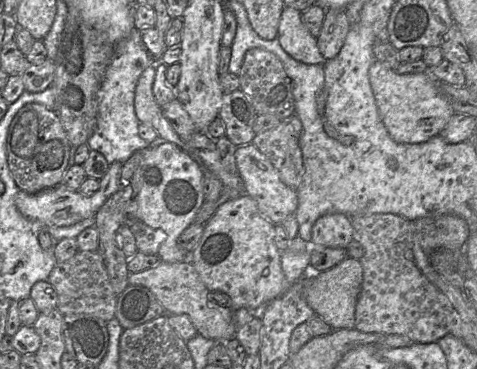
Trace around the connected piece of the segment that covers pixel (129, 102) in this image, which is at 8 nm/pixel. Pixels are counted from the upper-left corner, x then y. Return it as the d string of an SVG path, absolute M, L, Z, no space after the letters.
M134 27L131 33L115 46L114 57L111 64L108 66L103 81L97 93L98 100L98 114L97 124L94 133L88 139L87 145L90 150L97 150L100 152L108 161L109 164L114 162L125 163L133 153L137 150L144 149L147 147L157 147L167 141L161 137L157 137L151 144L142 139L139 136L139 125L140 121L135 113L135 90L142 72L151 64L156 64L160 61L154 61L146 48L142 45L140 29Z

